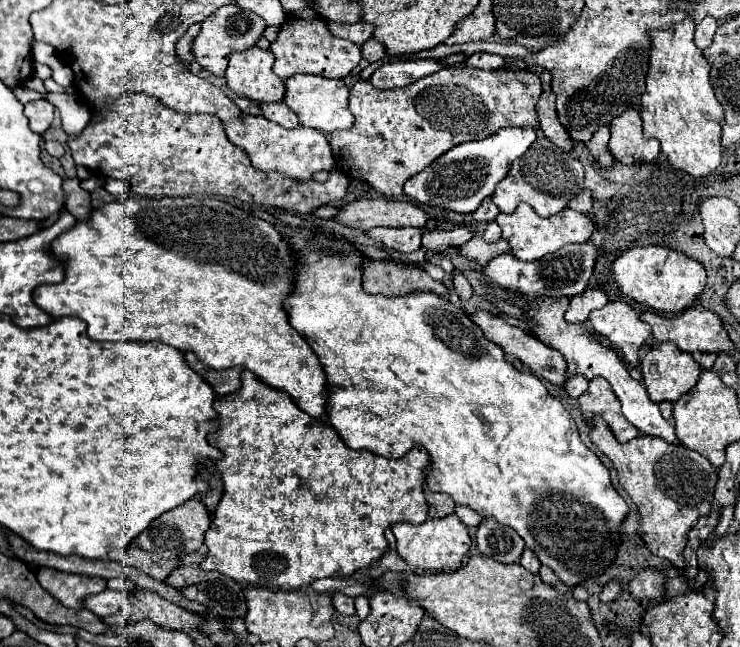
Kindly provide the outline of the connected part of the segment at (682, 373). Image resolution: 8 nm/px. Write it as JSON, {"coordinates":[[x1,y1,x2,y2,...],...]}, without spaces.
{"coordinates":[[653,336,641,346,639,350,639,356,641,356,641,376,643,376,643,384,649,392,649,398,653,402,663,402,663,400,669,400,669,402,675,402,679,400,685,392,689,392,697,380,699,380,699,374,701,374,701,366,691,358,691,354,687,352,681,352,675,344,669,344,669,342,659,342,659,340,653,340]]}

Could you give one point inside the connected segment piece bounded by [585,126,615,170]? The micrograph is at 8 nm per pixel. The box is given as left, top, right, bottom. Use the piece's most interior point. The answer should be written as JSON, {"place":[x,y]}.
{"place":[597,146]}

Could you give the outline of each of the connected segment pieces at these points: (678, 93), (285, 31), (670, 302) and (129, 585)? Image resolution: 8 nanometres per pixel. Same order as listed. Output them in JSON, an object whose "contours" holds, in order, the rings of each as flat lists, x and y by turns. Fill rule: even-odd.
{"contours":[[[683,20,681,24,673,24,669,30,651,30,653,50,649,60,647,72,647,90,641,98,641,120,643,120,643,134,647,138,655,138,661,142,661,152,667,156,673,168,681,168,683,172,703,178,709,176,721,164,721,120,723,108,715,100,711,82,709,82,709,64,705,56,693,44,693,20]],[[305,8,301,12,291,12,285,16,279,36,271,44,271,52,277,58,273,72,281,80,287,80,289,76,295,76,295,74,319,74,323,78,345,78,361,60,359,46,349,40,335,38,327,30,325,20,311,8]],[[665,246,631,248,613,262,611,270,615,282,619,284,625,296,663,314,677,314,689,308,695,302,695,298,703,292,707,282,705,268,697,260]],[[113,578,113,580,107,582,107,586,111,590,117,590,117,592,133,592,135,590,133,582,131,580,125,580,125,578]]]}

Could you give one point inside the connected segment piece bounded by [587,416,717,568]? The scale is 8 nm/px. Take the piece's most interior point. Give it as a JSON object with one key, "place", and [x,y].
{"place":[672,486]}

